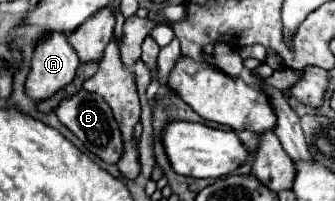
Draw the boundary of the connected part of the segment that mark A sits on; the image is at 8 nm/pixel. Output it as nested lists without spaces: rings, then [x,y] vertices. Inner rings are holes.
[[[54,32],[42,40],[32,52],[32,64],[26,78],[26,94],[42,102],[74,80],[78,56],[70,48],[66,34]]]

